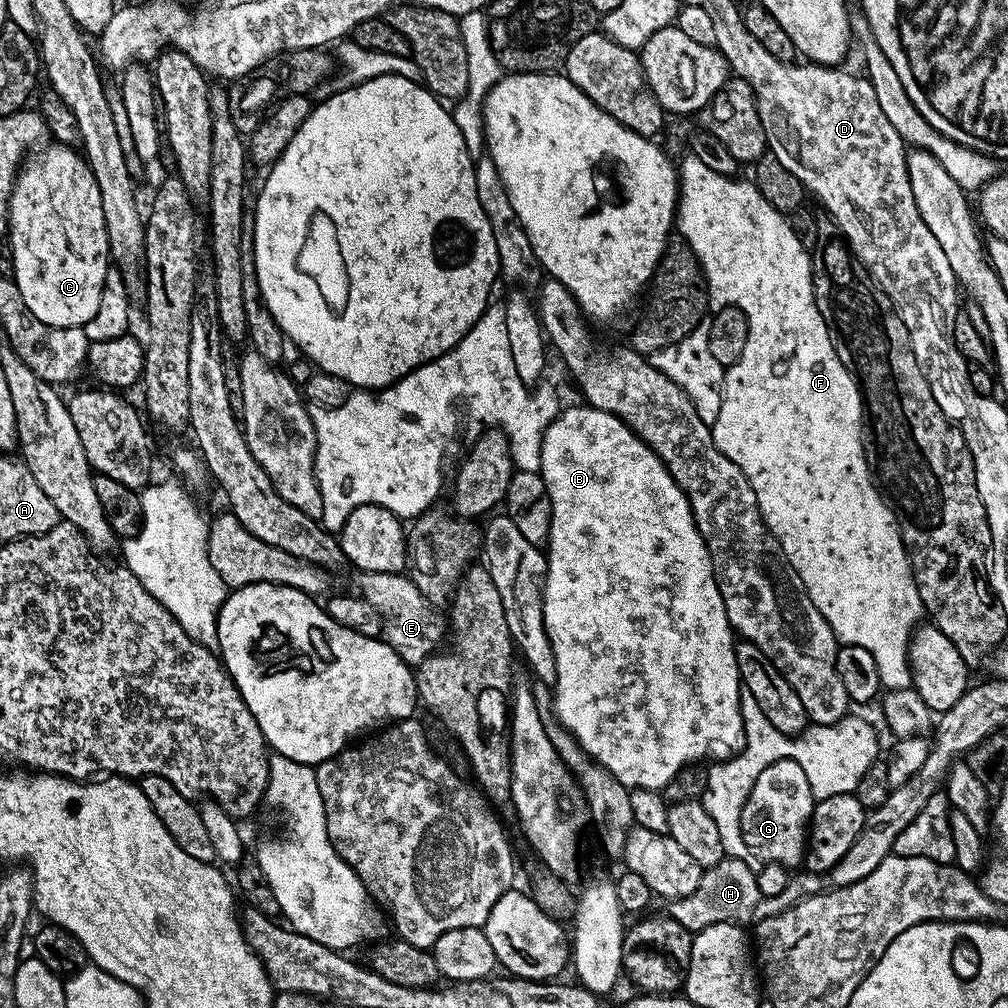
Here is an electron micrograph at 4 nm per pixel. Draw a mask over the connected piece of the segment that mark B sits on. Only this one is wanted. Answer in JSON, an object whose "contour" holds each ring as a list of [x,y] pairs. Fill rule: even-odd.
{"contour":[[[583,406],[584,408],[568,408],[565,407],[559,416],[552,419],[552,424],[544,431],[544,441],[540,447],[540,466],[539,474],[544,480],[546,486],[546,494],[550,498],[550,534],[546,545],[546,559],[548,568],[542,577],[542,614],[544,615],[544,625],[546,626],[546,634],[548,641],[552,647],[554,654],[554,670],[556,678],[554,681],[554,691],[552,692],[552,707],[554,709],[555,719],[565,728],[574,739],[580,743],[580,749],[585,754],[591,756],[597,764],[605,768],[608,773],[613,776],[619,784],[623,784],[625,788],[631,790],[634,788],[655,788],[663,790],[674,778],[674,774],[678,774],[678,770],[687,768],[690,764],[704,762],[704,759],[715,762],[726,760],[729,757],[740,753],[744,746],[744,728],[743,718],[740,713],[740,671],[738,670],[738,662],[736,661],[736,644],[734,643],[734,633],[732,626],[728,622],[726,614],[726,606],[722,602],[722,594],[718,590],[718,582],[714,574],[714,566],[710,562],[710,554],[706,542],[702,538],[702,534],[698,530],[698,526],[694,522],[694,514],[690,502],[686,498],[684,491],[678,486],[678,482],[674,482],[672,475],[666,470],[666,466],[654,454],[654,450],[650,450],[650,446],[640,439],[632,427],[626,422],[622,422],[614,414],[603,412],[591,406]]]}

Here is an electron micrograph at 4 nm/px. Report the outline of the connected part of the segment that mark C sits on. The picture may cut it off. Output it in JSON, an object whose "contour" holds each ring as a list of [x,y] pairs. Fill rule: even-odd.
{"contour":[[[59,142],[49,145],[49,148],[41,147],[33,151],[23,161],[8,199],[6,239],[12,243],[11,275],[22,294],[22,302],[26,302],[30,314],[34,314],[38,322],[59,328],[83,328],[98,311],[98,298],[102,298],[102,282],[106,282],[110,267],[108,231],[106,218],[102,214],[102,194],[98,190],[98,182],[94,182],[94,174],[88,161],[75,147]]]}

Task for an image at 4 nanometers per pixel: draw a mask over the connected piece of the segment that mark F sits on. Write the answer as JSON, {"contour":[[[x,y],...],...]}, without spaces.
{"contour":[[[693,154],[686,156],[678,164],[680,199],[674,224],[679,239],[686,241],[704,269],[709,309],[740,308],[748,319],[746,350],[724,374],[722,410],[710,425],[714,442],[746,474],[764,525],[782,546],[790,566],[802,578],[810,602],[818,606],[818,614],[826,618],[837,641],[870,650],[878,662],[881,689],[910,688],[908,643],[925,619],[924,603],[912,577],[896,513],[873,480],[864,457],[860,386],[853,369],[838,358],[816,305],[809,249],[798,242],[789,217],[774,210],[751,179],[723,176]]]}

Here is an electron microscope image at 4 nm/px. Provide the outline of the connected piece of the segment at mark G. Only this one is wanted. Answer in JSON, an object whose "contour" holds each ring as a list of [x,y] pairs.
{"contour":[[[780,760],[774,762],[754,782],[741,812],[742,842],[762,862],[781,864],[792,870],[803,861],[808,843],[808,825],[812,818],[814,799],[805,771],[798,762]]]}

